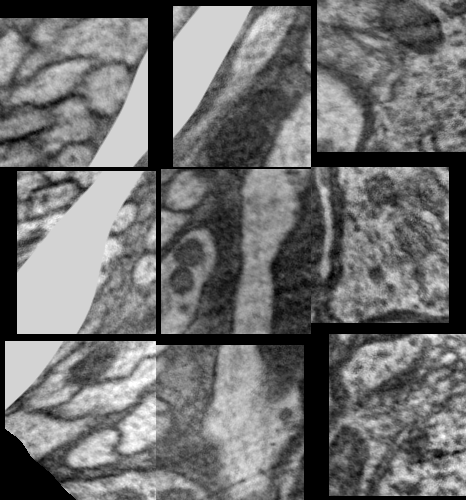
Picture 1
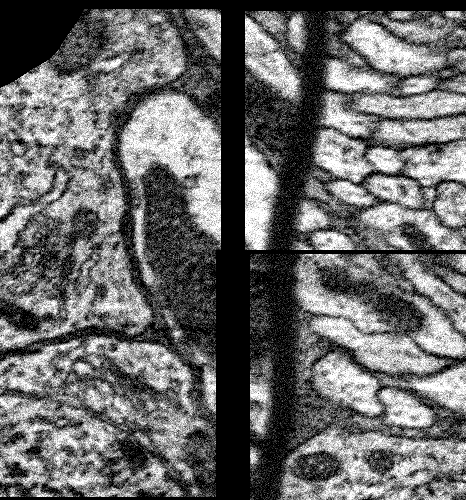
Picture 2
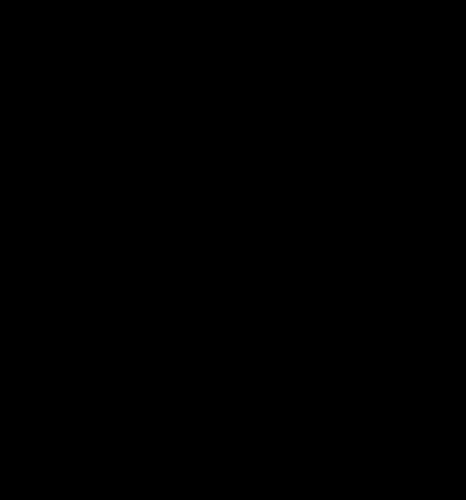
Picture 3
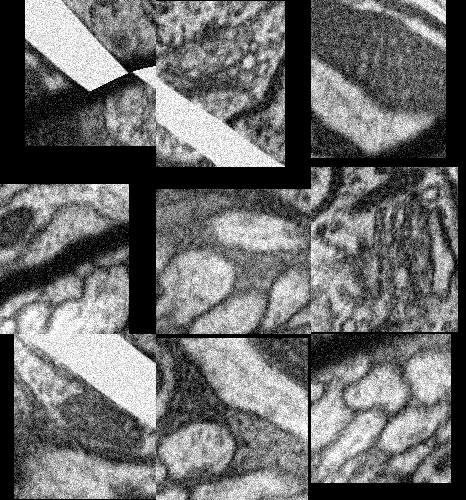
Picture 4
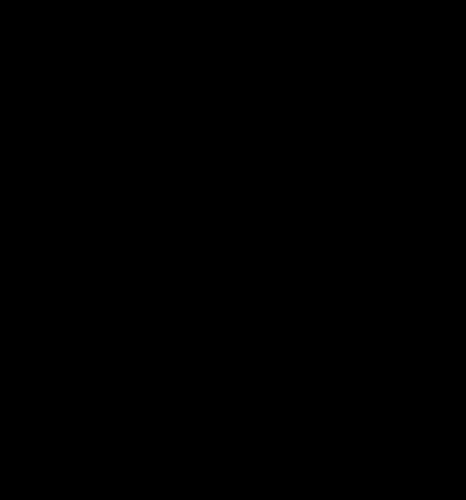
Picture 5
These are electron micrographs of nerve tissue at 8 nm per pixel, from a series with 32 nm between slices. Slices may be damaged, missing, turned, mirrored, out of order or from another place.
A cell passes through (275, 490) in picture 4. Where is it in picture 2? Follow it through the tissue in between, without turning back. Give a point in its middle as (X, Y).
(393, 352)

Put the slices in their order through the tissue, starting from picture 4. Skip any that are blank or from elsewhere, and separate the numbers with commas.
4, 1, 2

